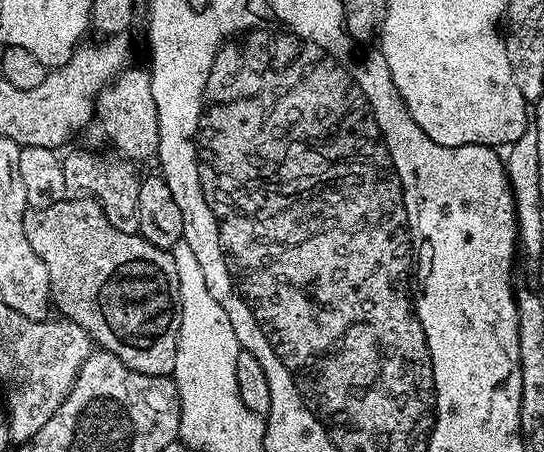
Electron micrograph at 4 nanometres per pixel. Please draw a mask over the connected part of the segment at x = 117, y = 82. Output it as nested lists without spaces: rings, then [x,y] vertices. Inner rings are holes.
[[[126,69],[107,87],[97,92],[95,119],[105,130],[105,135],[118,147],[126,160],[152,160],[159,145],[159,121],[155,109],[155,97],[151,97],[151,77],[148,70]]]

